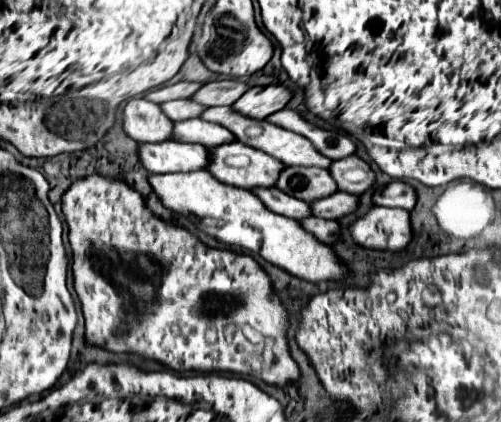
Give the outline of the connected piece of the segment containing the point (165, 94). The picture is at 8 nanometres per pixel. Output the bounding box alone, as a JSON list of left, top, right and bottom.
[145,82,203,104]

